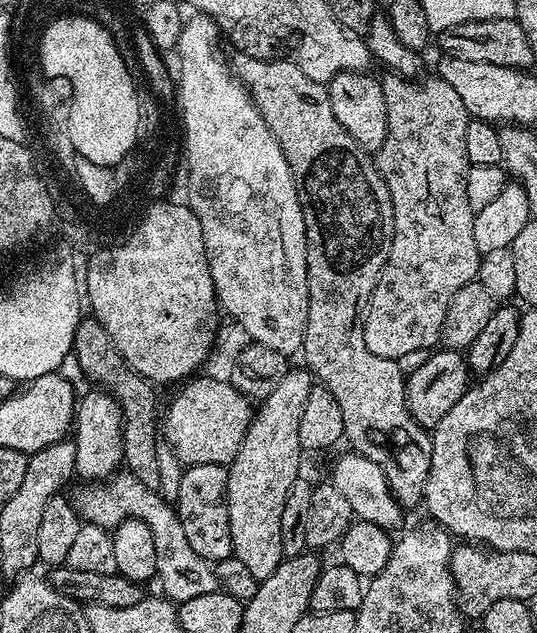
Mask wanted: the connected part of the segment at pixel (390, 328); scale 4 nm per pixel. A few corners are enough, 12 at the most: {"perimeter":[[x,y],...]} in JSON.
{"perimeter":[[439,74],[380,80],[388,260],[370,354],[441,343],[480,275],[466,126]]}

